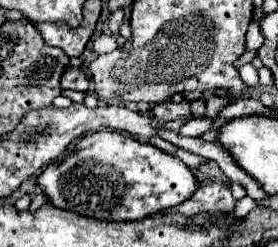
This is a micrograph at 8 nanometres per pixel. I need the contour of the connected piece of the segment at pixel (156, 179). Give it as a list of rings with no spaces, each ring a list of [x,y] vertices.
[[[96,131],[78,139],[64,159],[48,165],[38,175],[36,185],[44,191],[52,207],[102,221],[138,221],[164,209],[178,207],[182,201],[186,201],[186,197],[190,197],[190,193],[194,193],[198,179],[178,157],[168,155],[150,143],[140,143],[134,137],[126,137],[116,131]]]

